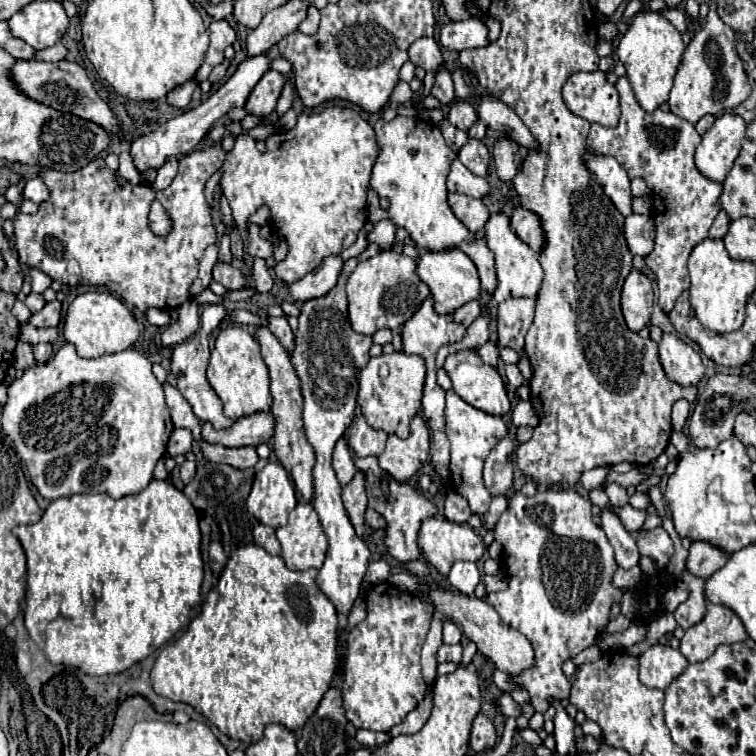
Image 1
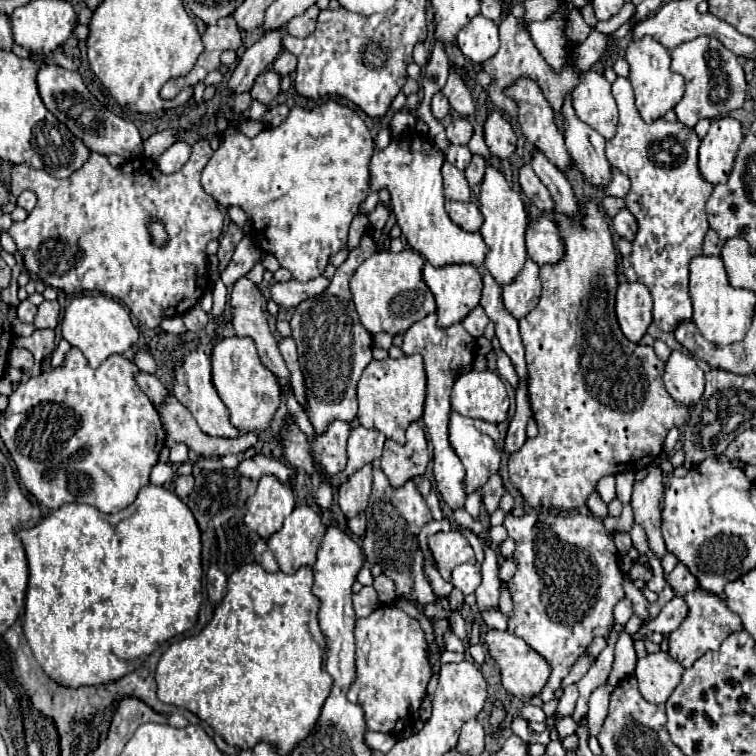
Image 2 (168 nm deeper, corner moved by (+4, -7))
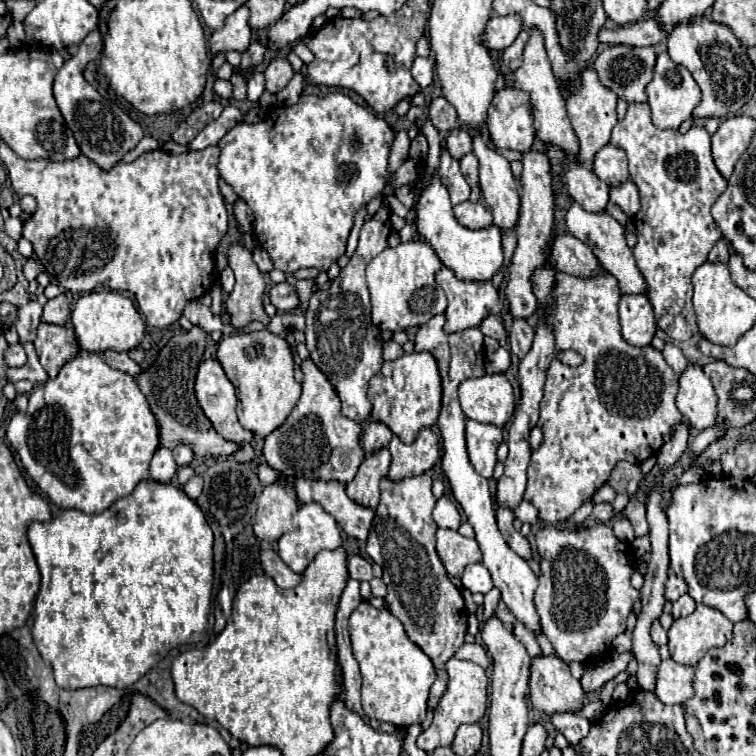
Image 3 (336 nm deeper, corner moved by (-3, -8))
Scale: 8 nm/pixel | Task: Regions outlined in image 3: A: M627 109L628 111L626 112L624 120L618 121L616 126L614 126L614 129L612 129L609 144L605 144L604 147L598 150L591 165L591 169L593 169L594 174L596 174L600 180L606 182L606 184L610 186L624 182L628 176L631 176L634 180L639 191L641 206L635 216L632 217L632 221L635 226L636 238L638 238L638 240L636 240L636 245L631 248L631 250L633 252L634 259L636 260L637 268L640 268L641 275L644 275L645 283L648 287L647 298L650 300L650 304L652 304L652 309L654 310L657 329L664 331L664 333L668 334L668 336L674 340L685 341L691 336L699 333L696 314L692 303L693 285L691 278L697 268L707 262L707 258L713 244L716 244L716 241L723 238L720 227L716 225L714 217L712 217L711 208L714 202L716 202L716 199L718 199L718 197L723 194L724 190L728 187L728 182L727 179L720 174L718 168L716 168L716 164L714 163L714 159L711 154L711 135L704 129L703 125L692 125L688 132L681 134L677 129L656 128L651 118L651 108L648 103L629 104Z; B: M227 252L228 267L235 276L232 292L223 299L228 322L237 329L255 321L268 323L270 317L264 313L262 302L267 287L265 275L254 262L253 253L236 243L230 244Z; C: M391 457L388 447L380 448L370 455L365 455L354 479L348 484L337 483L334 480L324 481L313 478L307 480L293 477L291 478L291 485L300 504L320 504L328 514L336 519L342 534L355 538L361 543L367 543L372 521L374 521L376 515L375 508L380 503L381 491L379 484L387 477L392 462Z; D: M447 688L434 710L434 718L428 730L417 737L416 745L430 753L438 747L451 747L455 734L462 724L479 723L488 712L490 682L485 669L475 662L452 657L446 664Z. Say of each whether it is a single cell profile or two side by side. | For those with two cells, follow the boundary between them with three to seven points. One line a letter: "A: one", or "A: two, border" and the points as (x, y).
A: two, border (609, 143), (620, 147), (625, 152), (629, 175)
B: one
C: two, border (346, 484), (345, 492), (352, 499), (374, 509)
D: one

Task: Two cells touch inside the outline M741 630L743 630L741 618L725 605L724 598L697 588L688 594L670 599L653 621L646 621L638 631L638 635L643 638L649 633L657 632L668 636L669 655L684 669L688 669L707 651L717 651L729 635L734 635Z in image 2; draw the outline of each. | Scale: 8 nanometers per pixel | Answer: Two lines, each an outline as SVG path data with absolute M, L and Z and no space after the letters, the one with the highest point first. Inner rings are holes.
M697 588L688 594L682 595L686 605L689 607L689 613L679 628L668 636L669 655L673 657L684 669L692 667L693 663L703 656L707 651L717 651L721 643L738 631L743 630L741 618L733 613L724 603L724 598L718 597L713 592Z
M682 596L674 597L666 603L653 621L646 621L646 624L638 631L638 635L643 638L649 633L657 632L669 636L670 633L681 626L688 613L689 607Z

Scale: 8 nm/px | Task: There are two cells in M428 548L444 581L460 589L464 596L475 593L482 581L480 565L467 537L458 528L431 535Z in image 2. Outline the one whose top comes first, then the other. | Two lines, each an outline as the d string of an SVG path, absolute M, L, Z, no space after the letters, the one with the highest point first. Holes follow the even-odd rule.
M458 528L431 535L428 539L428 548L433 553L437 570L444 581L450 582L452 571L458 565L476 562L474 550Z
M462 563L453 569L450 583L453 587L461 590L463 595L475 593L479 584L481 584L482 576L480 565L475 563Z

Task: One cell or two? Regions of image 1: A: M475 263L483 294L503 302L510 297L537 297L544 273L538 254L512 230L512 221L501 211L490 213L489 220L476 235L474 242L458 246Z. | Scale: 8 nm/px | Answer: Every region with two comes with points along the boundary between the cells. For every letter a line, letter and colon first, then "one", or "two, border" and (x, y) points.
A: two, border (479, 233), (493, 257), (497, 284), (492, 294)

